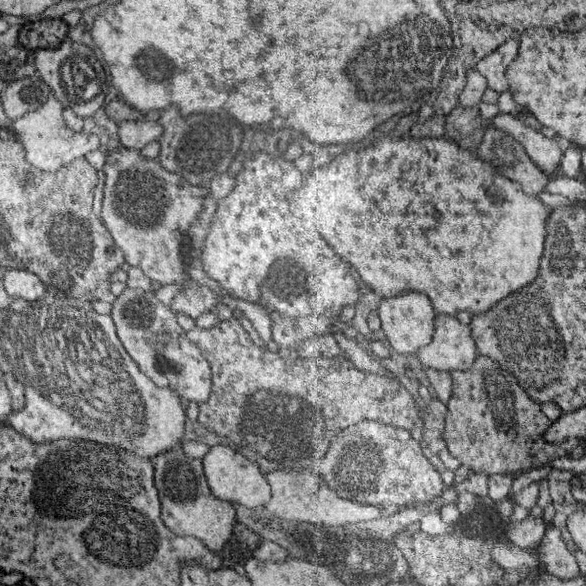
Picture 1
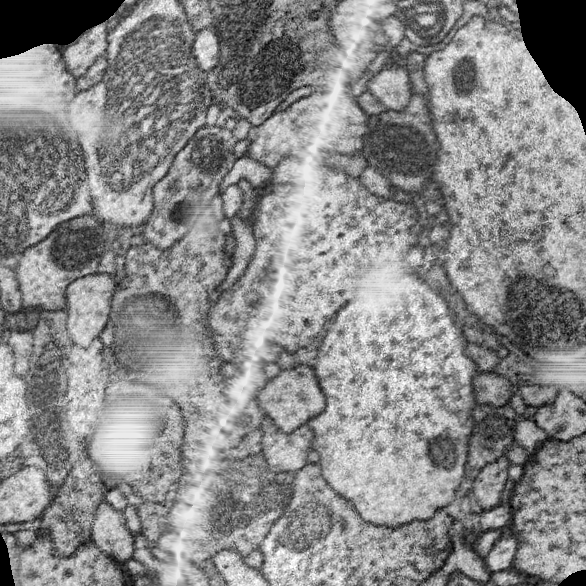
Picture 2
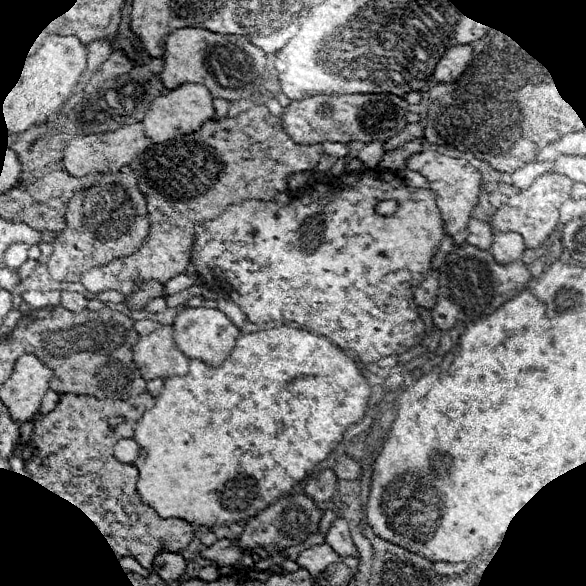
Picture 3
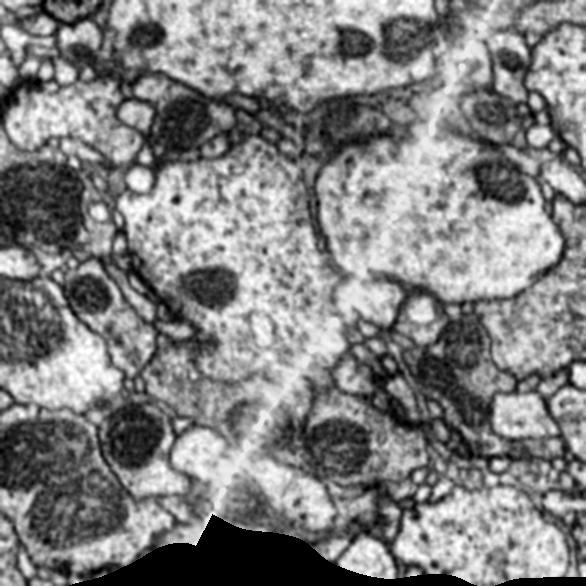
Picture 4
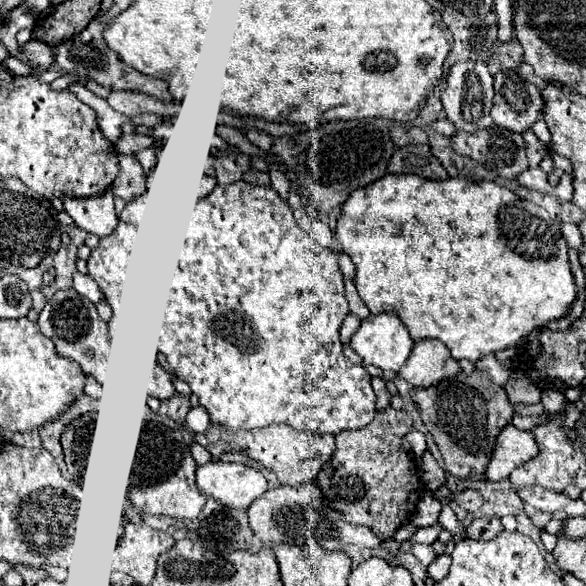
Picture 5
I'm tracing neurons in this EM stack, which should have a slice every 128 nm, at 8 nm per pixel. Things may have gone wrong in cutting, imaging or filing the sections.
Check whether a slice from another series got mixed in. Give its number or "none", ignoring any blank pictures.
none

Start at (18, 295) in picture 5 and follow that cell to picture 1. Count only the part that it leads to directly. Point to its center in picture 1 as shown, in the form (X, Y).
(23, 284)

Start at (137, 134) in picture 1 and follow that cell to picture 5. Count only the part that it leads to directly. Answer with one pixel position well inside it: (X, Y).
(130, 144)

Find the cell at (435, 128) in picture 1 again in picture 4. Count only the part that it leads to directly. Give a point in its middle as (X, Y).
(398, 112)

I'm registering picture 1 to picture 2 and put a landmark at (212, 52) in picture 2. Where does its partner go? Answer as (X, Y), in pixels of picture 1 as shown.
(32, 279)

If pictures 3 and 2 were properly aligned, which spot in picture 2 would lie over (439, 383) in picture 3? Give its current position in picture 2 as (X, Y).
(469, 227)

